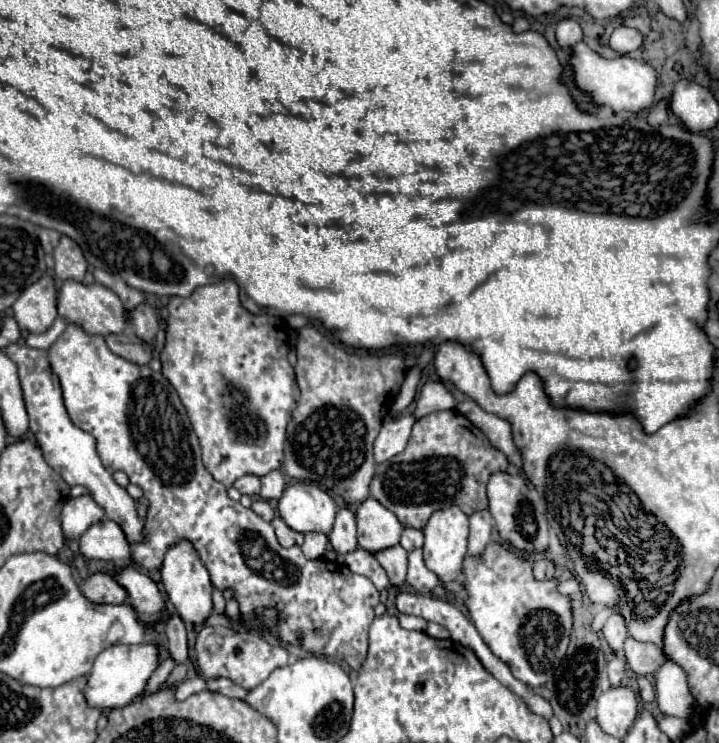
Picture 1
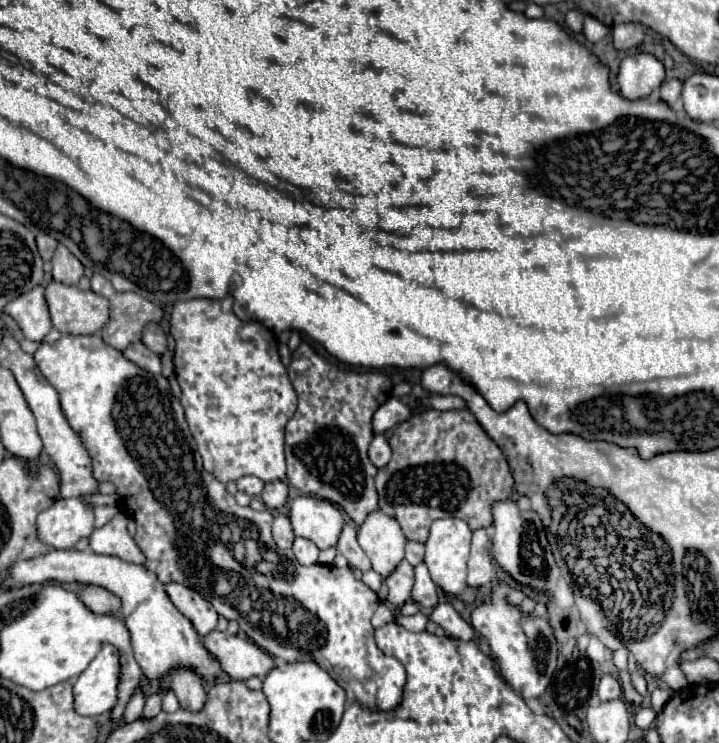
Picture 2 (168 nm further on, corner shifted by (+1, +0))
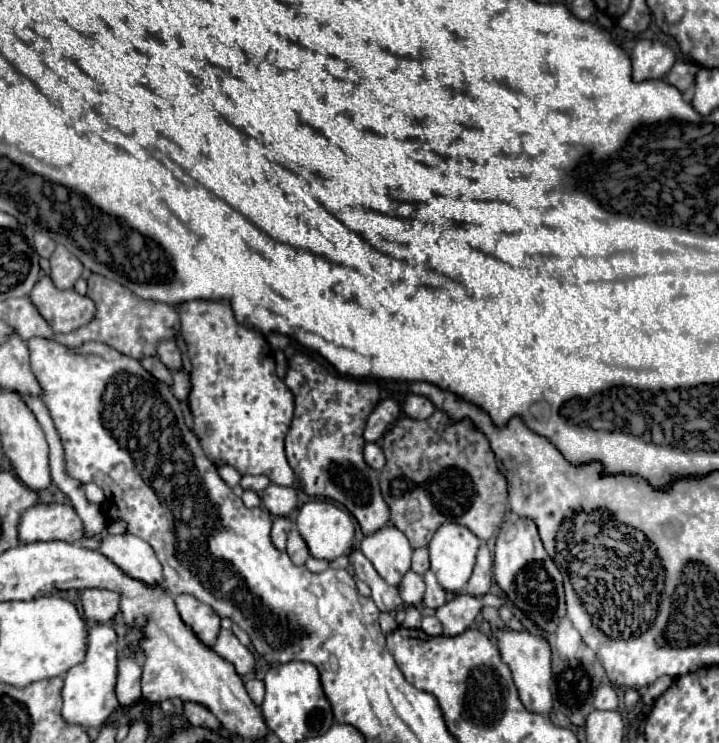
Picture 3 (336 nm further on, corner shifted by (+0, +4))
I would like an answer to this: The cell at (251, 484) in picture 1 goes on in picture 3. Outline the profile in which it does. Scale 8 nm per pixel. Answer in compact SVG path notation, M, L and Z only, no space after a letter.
M244 475L240 485L242 485L242 489L250 489L250 491L256 491L256 493L262 493L270 485L270 481L264 475Z

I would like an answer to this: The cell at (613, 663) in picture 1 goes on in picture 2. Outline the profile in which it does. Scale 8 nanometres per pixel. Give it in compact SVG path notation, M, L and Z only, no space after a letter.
M605 675L599 683L599 699L601 701L613 701L613 699L619 699L621 697L621 687L617 683L617 679L613 675Z

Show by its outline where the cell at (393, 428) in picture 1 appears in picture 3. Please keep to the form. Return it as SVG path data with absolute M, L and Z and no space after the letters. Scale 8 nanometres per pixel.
M366 443L364 447L364 455L366 455L366 463L370 463L370 467L374 467L376 471L380 471L386 463L384 459L384 451L378 443Z

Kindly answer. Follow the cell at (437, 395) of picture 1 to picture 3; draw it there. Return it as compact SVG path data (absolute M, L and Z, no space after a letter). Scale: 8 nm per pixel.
M384 399L382 403L378 403L366 423L366 441L378 441L384 435L384 431L398 419L398 413L400 407L394 399Z

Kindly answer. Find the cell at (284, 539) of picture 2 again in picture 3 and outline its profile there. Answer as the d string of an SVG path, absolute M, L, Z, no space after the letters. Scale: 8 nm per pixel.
M274 517L274 525L272 525L272 543L284 551L286 549L286 537L290 531L292 521L288 517Z

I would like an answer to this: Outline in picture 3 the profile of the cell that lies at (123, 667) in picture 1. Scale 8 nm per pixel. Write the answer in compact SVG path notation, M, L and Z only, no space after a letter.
M96 625L88 633L88 651L86 659L72 667L66 673L64 689L62 689L62 717L68 723L78 723L82 727L100 727L112 711L118 707L114 685L116 685L116 655L118 655L118 639L114 629L108 625Z

